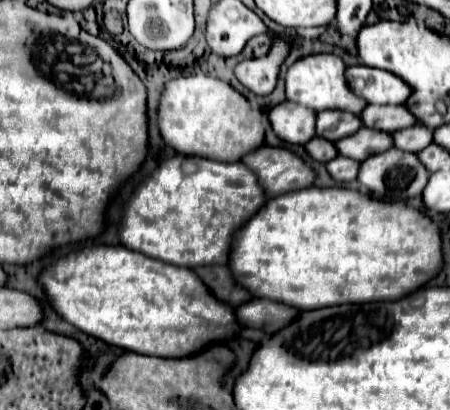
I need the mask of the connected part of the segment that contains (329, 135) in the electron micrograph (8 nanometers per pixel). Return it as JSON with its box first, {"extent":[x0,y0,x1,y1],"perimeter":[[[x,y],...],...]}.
{"extent":[317,111,361,141],"perimeter":[[[319,111],[317,115],[317,135],[329,141],[339,141],[361,129],[361,119],[349,111]]]}

